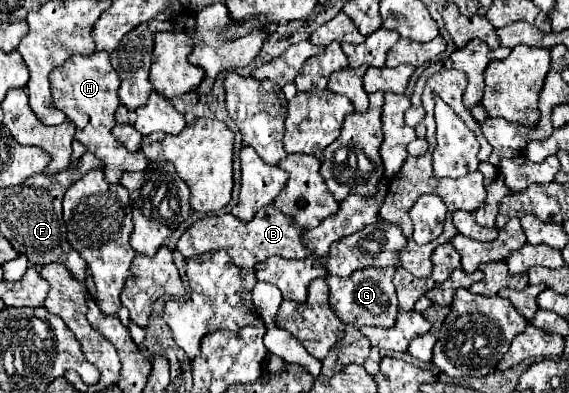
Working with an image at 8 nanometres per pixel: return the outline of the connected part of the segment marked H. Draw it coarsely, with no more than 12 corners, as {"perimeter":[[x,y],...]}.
{"perimeter":[[106,51],[50,73],[54,105],[108,183],[148,159],[114,135],[120,79]]}

